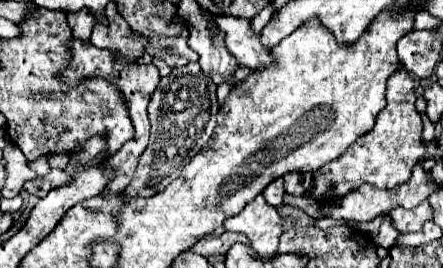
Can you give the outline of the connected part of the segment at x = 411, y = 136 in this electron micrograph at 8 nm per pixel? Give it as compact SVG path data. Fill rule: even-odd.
M397 71L387 83L387 107L377 115L375 127L359 137L341 157L315 173L285 175L285 191L291 195L307 195L315 201L327 203L341 199L363 183L371 183L381 189L395 189L411 177L413 167L425 159L427 149L421 141L421 117L415 109L415 81L407 71Z

